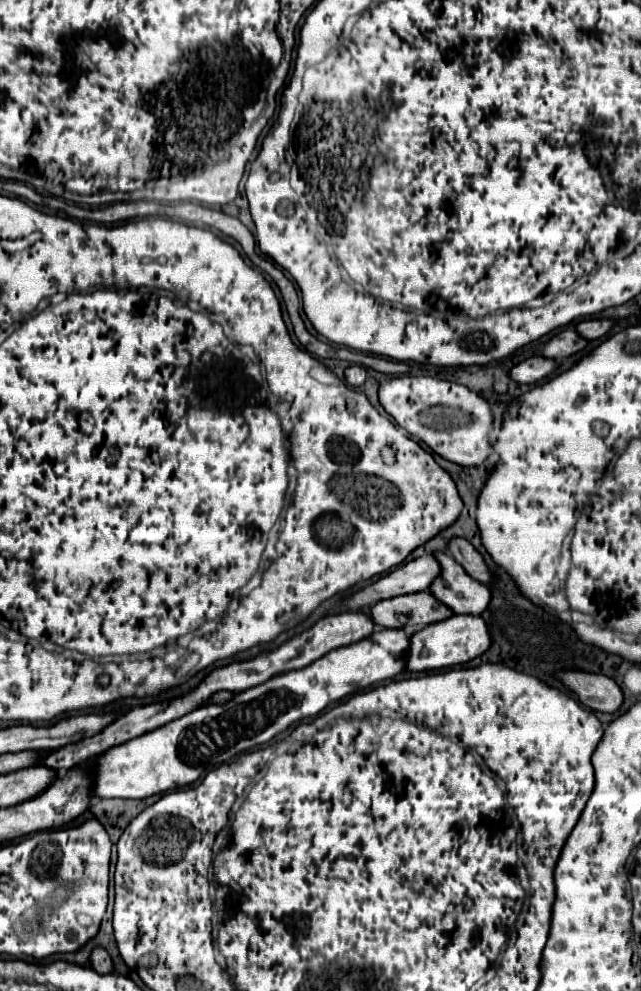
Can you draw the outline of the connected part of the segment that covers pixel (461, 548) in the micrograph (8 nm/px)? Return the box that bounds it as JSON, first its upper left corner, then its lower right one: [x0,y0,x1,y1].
[447,537,491,583]

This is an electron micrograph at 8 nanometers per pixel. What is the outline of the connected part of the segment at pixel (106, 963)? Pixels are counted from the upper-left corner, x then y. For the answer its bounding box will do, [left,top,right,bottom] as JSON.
[91,947,113,973]

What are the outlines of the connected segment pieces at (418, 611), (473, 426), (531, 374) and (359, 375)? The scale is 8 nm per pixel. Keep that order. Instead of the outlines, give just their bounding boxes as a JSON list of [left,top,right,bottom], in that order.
[[367,591,451,633],[379,375,493,465],[509,355,555,385],[345,365,365,387]]

